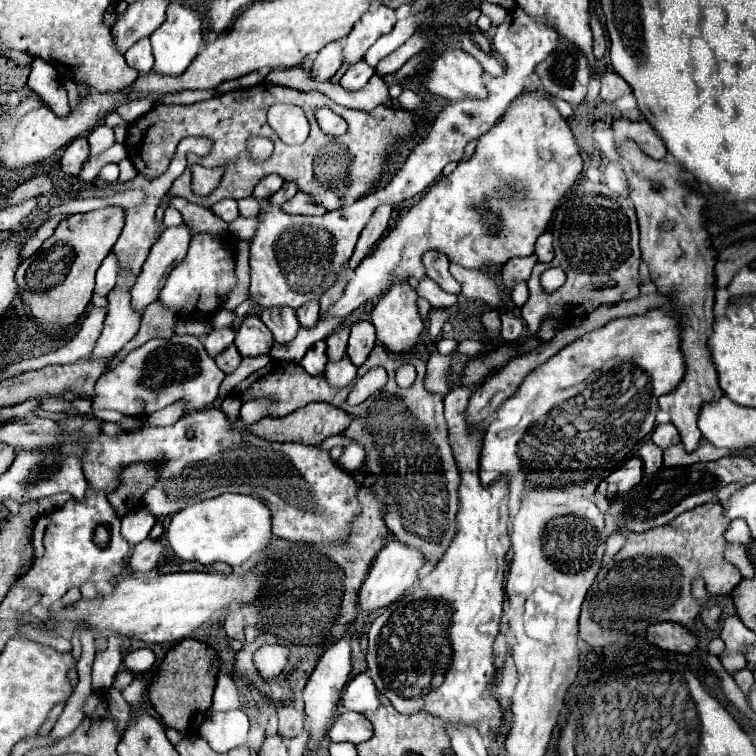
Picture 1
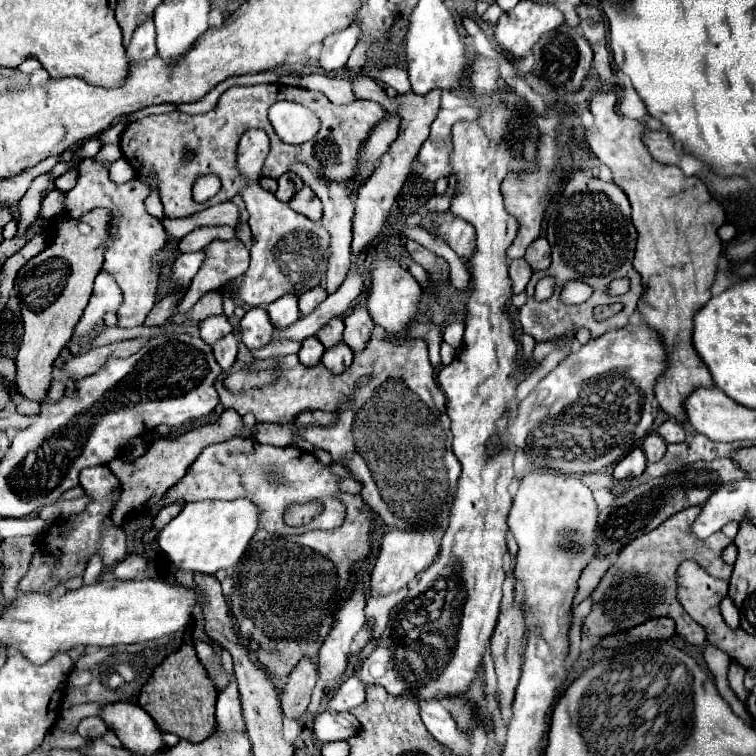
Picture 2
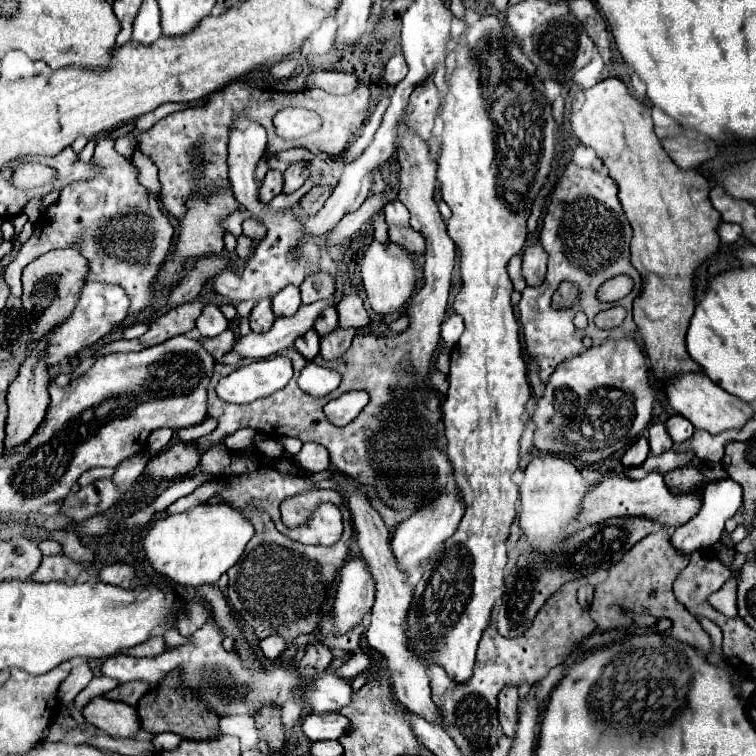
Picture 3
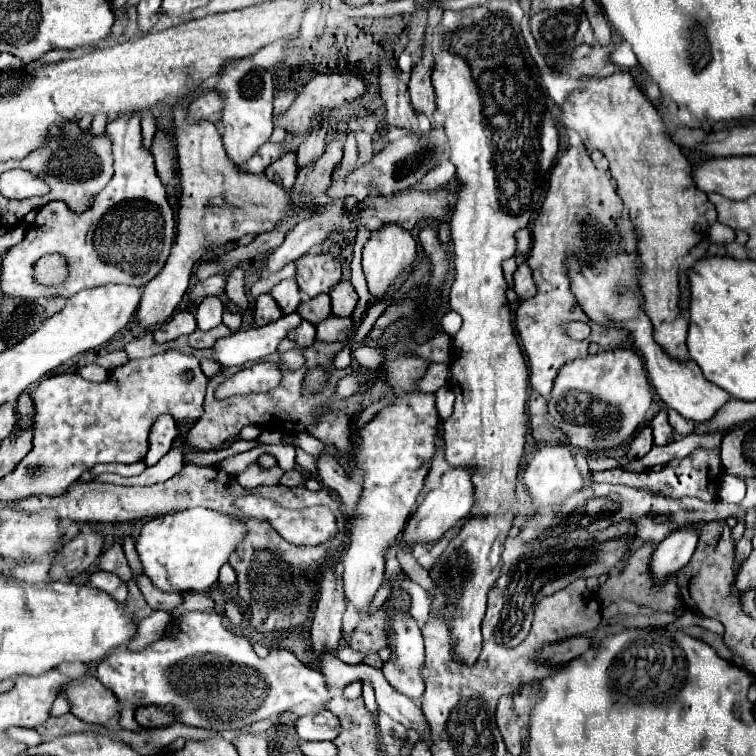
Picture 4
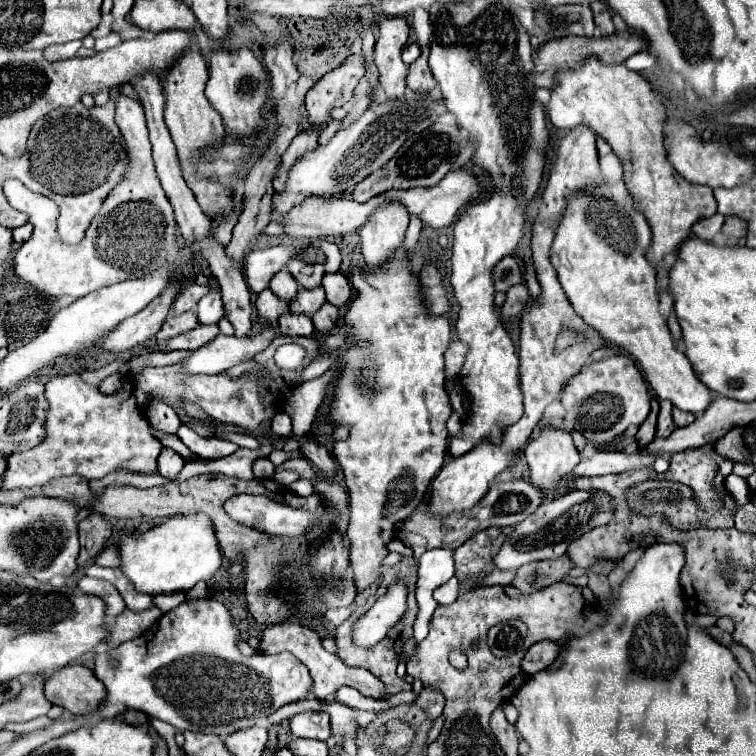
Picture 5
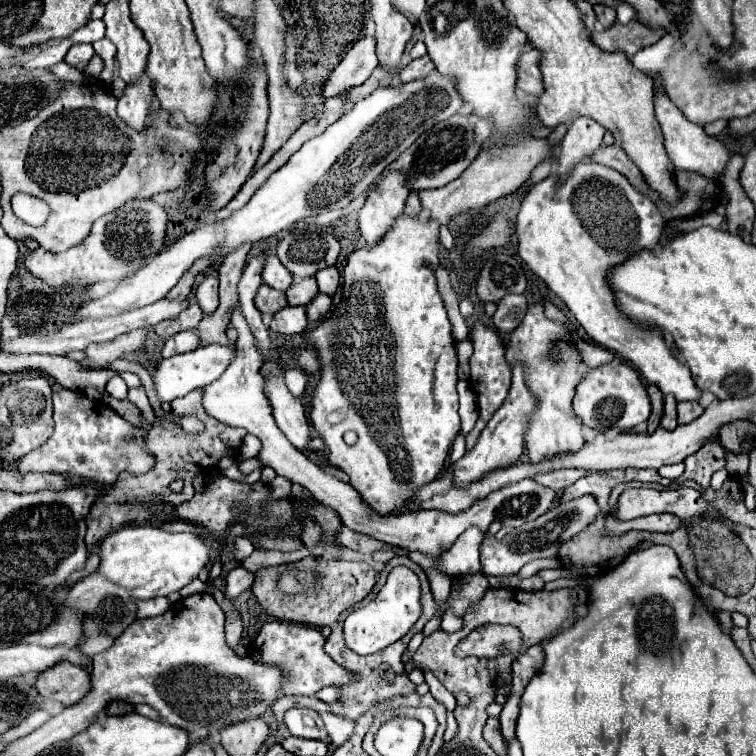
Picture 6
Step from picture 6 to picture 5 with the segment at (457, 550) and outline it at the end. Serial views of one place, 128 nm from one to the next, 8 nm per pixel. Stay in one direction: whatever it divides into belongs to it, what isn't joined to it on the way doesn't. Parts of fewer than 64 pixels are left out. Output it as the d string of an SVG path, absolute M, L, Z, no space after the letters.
M428 550L420 556L418 584L416 584L416 600L420 606L416 624L414 624L414 640L420 644L428 636L428 620L436 610L438 602L432 598L432 592L448 582L454 576L454 550Z

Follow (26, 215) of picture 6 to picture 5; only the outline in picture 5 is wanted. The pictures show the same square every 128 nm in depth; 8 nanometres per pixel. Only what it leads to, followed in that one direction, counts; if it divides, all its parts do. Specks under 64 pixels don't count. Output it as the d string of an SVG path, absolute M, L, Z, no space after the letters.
M118 96L116 124L124 136L128 154L132 158L128 176L110 192L108 200L100 210L102 214L92 220L80 244L66 246L54 238L58 218L58 206L54 202L44 196L38 196L32 204L22 204L22 210L28 214L28 222L34 224L34 232L32 238L24 242L14 254L14 272L16 276L50 296L68 294L80 298L104 286L112 286L128 278L146 276L166 264L166 254L176 242L174 212L154 172L148 128L140 102L134 98Z

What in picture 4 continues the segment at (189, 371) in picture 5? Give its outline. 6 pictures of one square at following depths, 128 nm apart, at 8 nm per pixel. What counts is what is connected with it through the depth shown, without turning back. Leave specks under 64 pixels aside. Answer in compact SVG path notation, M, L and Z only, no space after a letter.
M294 312L266 326L238 330L226 338L220 338L214 348L210 348L212 360L224 368L242 366L250 360L256 362L268 354L274 354L286 332L296 328L300 322L302 318Z

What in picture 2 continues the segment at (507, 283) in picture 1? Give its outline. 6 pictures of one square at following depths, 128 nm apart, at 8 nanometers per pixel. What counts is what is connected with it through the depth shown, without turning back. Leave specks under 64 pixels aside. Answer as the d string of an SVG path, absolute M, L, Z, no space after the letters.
M524 258L510 260L508 272L510 272L510 280L512 280L512 292L514 292L514 294L524 292L526 284L530 282L530 276L532 276L532 270L530 270L528 262L526 262Z

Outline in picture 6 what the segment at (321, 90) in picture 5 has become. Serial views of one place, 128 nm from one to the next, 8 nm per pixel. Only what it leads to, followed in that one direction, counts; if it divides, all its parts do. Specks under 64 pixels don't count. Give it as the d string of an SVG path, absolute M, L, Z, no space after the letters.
M364 36L346 52L342 62L334 68L328 82L324 84L324 96L328 98L344 94L348 88L364 84L376 66L378 66L376 38Z

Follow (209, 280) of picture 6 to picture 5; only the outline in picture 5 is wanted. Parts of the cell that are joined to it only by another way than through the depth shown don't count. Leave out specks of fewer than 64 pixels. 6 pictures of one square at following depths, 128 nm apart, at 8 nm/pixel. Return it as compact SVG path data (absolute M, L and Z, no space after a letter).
M210 286L208 294L200 298L198 302L198 320L202 324L216 324L224 316L222 308L222 296L218 286Z

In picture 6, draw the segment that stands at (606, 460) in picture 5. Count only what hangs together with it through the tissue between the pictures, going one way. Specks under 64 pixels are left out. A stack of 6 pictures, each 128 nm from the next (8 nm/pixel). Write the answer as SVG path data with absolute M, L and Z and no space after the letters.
M552 470L548 474L536 474L534 480L552 490L564 490L568 484L576 482L578 478L582 478L586 474L588 472L584 472L584 470Z

